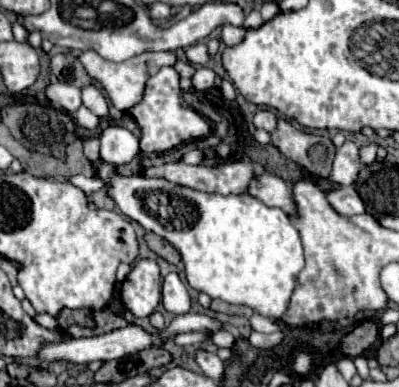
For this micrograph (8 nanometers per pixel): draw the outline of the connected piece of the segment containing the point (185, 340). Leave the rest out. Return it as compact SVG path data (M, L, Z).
M188 332L188 334L178 334L178 336L176 336L176 344L180 344L180 346L190 346L190 344L204 342L206 338L210 338L210 334L192 334L192 332Z

